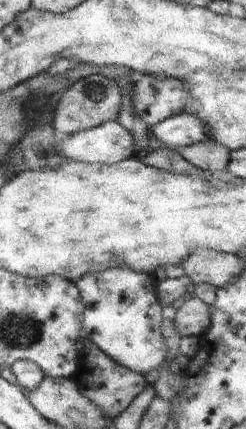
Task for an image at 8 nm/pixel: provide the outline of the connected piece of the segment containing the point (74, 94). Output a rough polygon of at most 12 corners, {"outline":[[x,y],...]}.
{"outline":[[80,79],[57,100],[63,136],[118,121],[119,80]]}

